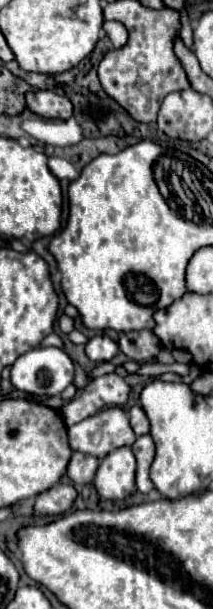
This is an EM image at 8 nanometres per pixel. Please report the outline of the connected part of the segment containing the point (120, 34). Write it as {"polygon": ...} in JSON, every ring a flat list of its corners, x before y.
{"polygon":[[104,21,104,31,114,47,122,47,128,41,128,31,120,21]]}

